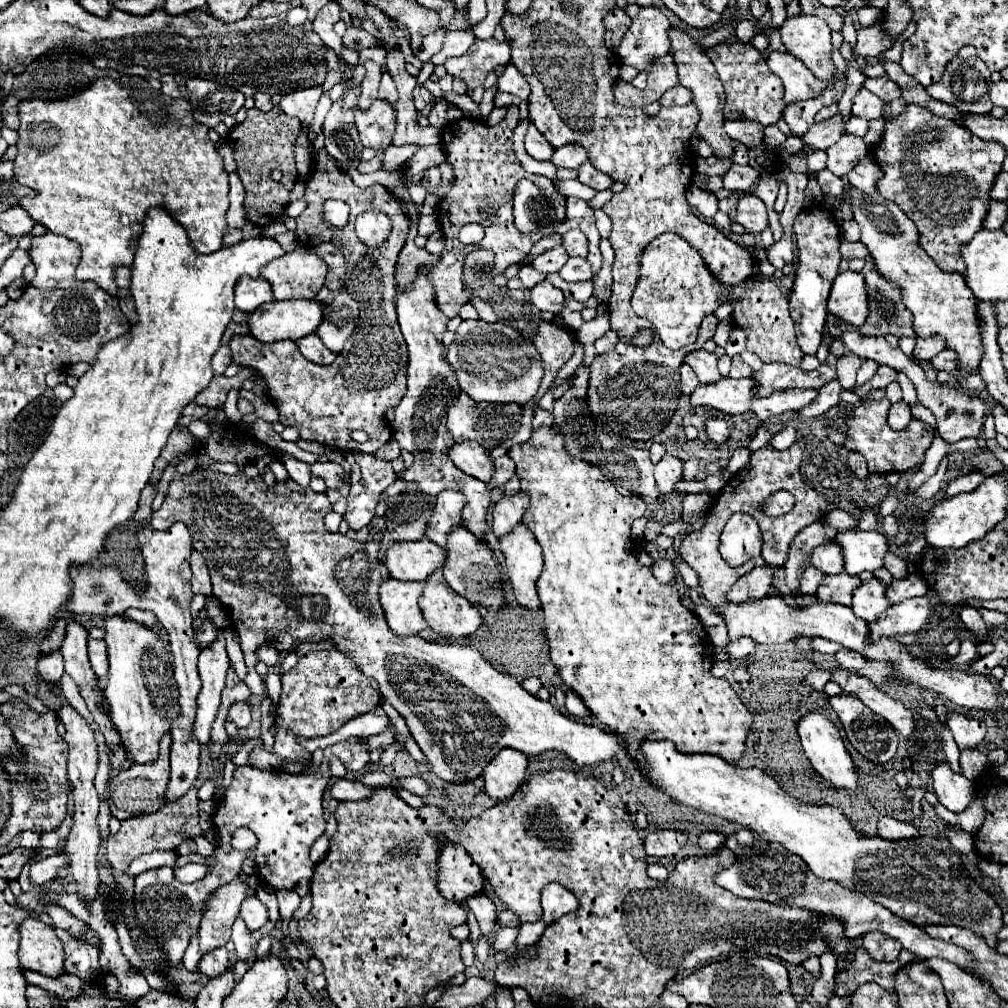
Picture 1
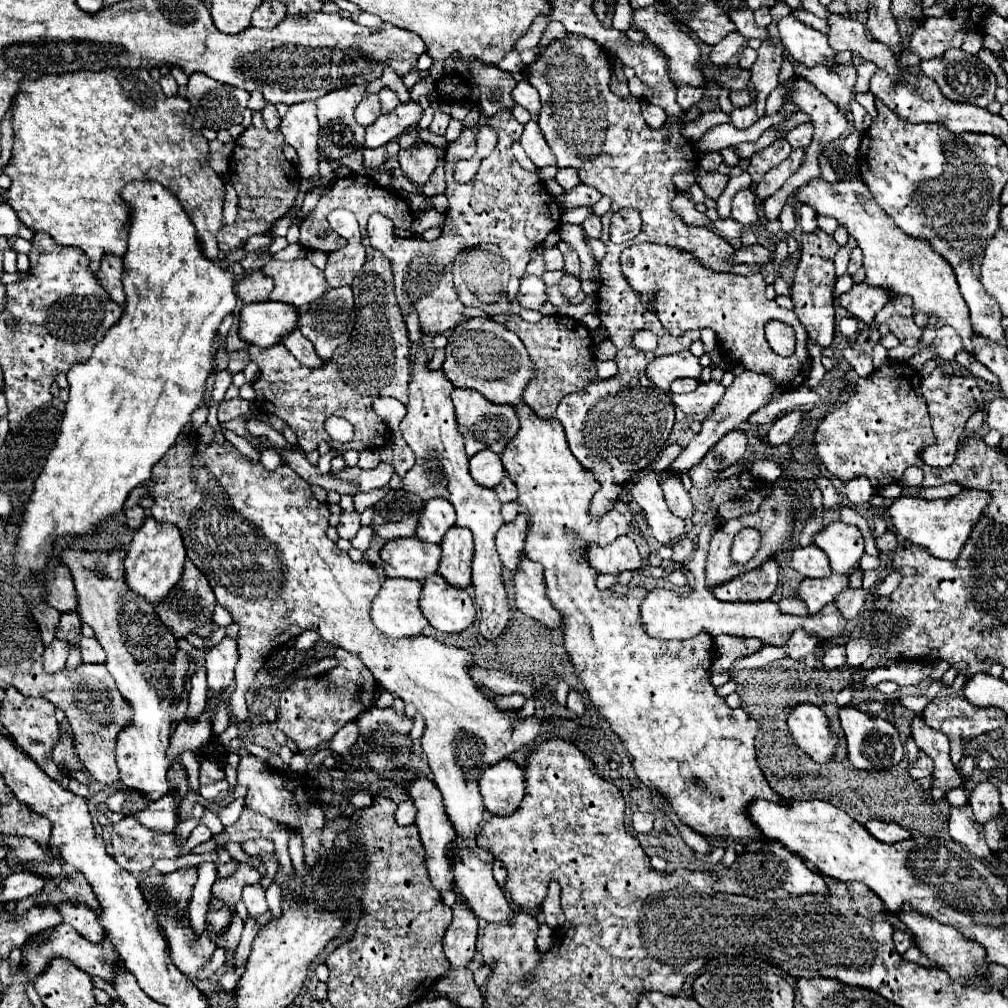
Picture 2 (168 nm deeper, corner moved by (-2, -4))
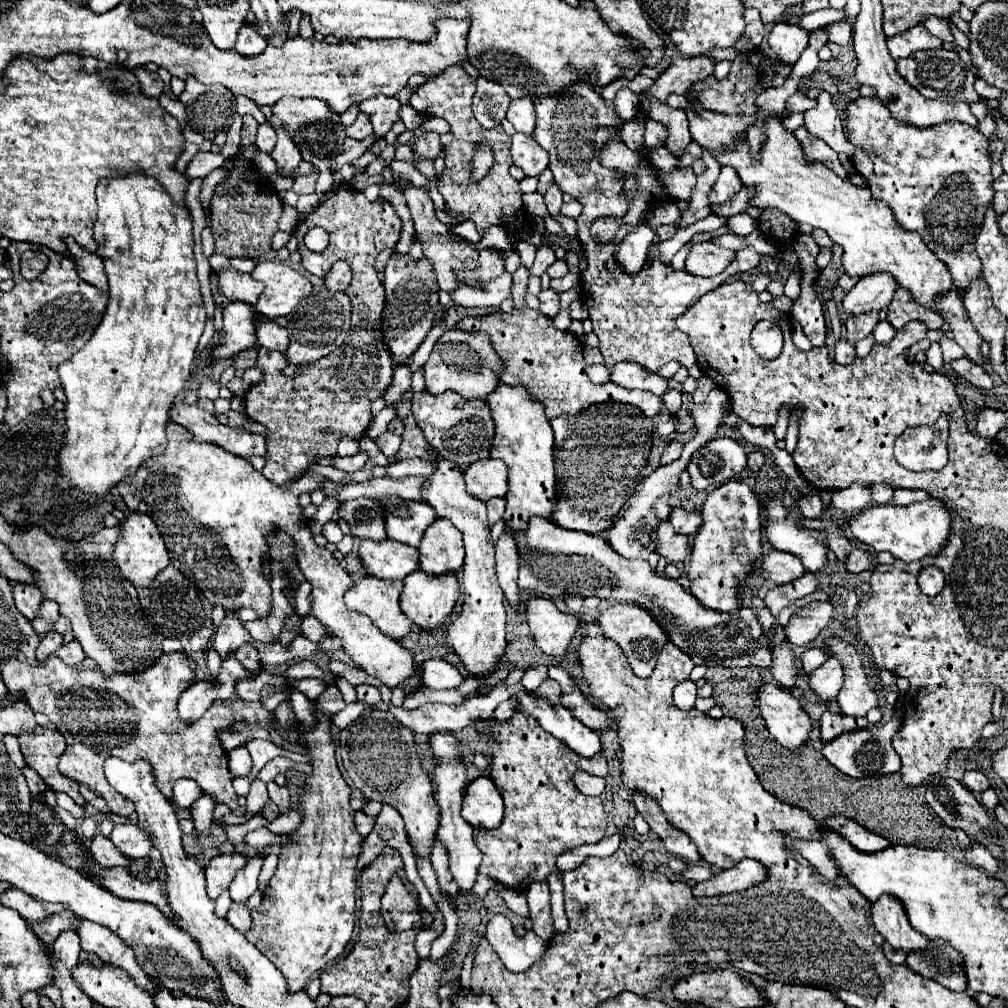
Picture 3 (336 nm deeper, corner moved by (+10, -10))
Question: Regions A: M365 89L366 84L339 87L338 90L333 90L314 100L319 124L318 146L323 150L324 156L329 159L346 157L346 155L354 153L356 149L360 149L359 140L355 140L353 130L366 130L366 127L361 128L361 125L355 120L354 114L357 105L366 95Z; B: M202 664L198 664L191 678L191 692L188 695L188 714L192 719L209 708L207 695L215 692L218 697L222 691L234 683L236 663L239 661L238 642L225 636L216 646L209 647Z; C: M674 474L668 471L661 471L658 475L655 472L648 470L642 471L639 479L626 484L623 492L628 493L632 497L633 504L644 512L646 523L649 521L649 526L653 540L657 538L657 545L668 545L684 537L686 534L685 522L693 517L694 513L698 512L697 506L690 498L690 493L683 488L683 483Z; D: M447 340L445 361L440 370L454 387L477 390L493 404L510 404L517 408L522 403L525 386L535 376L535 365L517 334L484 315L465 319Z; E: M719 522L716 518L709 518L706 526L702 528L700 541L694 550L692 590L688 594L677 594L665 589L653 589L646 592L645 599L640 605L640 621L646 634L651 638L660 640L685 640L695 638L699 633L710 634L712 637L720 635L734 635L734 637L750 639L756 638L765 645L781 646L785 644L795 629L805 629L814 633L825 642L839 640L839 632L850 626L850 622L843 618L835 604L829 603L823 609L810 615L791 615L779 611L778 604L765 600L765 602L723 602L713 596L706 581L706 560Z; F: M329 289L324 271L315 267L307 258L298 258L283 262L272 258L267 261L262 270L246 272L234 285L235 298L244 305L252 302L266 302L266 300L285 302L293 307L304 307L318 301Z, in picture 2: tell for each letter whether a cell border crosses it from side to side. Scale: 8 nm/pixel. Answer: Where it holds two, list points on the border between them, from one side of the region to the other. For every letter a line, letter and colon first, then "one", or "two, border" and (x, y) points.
A: one
B: two, border (203, 663), (205, 678), (209, 693)
C: two, border (657, 475), (657, 481), (662, 489), (668, 509), (682, 520)
D: one
E: one
F: two, border (261, 271), (273, 281), (272, 289), (268, 293), (269, 299)

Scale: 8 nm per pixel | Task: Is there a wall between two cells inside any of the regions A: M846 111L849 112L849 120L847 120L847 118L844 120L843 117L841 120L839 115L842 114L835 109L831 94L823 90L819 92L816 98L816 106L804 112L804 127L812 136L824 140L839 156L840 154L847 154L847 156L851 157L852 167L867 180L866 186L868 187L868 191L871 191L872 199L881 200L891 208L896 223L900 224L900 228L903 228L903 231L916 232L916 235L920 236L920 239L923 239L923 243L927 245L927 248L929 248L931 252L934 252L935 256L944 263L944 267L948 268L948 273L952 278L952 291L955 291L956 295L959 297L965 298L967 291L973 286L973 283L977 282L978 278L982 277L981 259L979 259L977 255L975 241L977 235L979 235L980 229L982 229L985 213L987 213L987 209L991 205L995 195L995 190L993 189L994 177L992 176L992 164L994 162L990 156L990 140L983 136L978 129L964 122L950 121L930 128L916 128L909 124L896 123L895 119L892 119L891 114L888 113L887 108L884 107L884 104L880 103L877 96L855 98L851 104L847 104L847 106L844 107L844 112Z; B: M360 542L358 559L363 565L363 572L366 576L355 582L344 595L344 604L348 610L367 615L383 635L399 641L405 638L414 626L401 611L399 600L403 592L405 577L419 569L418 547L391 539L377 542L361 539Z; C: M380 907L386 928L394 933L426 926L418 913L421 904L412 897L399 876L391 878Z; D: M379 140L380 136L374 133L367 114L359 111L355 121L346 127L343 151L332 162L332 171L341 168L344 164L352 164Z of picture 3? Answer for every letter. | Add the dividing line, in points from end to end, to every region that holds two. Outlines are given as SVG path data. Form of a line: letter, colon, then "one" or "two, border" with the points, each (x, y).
A: two, border (844, 120), (846, 139), (853, 148), (851, 157)
B: two, border (366, 575), (372, 575), (380, 579), (399, 579), (403, 581)
C: one
D: two, border (373, 133), (361, 139), (346, 137)

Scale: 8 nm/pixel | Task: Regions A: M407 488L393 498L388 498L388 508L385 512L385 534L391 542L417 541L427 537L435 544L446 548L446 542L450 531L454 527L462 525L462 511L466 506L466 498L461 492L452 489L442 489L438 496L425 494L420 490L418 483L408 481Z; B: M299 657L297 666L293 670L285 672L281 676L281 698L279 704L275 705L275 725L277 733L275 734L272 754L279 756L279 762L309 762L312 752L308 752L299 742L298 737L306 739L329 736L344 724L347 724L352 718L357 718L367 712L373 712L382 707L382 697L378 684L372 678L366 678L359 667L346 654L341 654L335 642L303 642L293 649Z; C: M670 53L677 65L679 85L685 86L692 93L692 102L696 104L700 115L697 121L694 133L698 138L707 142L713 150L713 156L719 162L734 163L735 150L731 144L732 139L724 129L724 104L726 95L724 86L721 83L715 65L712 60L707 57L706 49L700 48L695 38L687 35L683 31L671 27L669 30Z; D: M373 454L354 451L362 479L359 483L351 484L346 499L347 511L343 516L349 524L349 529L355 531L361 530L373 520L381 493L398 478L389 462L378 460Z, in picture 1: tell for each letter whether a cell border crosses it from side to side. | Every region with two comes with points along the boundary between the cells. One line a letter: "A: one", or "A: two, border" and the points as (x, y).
A: two, border (436, 496), (433, 511), (425, 527), (426, 536)
B: one
C: one
D: one

